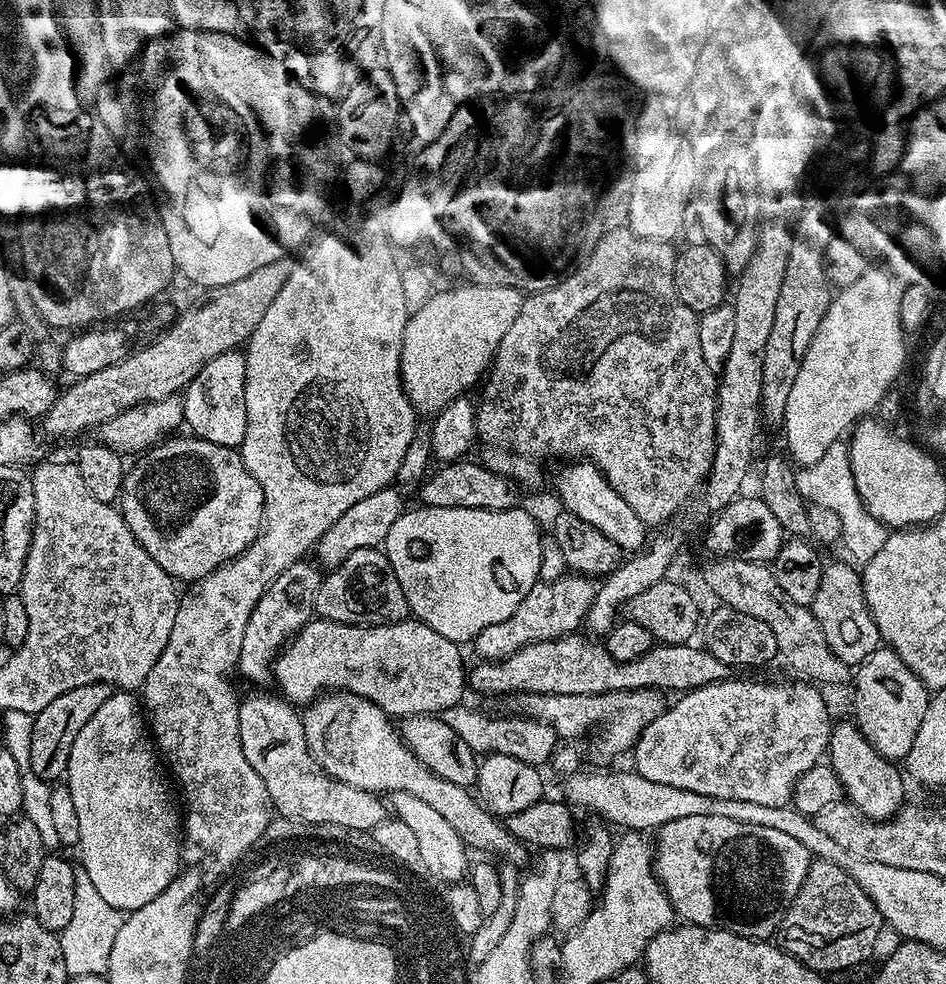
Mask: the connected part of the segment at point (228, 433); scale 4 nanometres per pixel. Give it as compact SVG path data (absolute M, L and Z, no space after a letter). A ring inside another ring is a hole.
M237 350L218 354L196 377L188 383L182 393L184 401L184 424L193 436L199 436L214 446L239 449L246 438L246 402L244 401L244 379L246 362L244 352Z

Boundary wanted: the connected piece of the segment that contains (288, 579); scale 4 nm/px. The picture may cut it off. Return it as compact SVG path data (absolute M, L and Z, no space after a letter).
M305 558L294 562L294 566L286 566L286 570L282 570L282 574L270 582L262 598L258 598L258 606L254 606L250 613L250 622L246 622L238 672L250 683L260 684L256 686L264 686L267 680L269 683L273 679L276 657L280 655L281 648L313 619L316 591L320 588L322 572L310 561L311 559Z

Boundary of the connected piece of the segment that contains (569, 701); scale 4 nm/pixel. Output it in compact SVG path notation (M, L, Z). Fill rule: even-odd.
M638 688L629 692L603 692L597 696L590 694L534 694L533 692L517 692L511 697L513 713L521 716L533 716L535 720L554 726L557 737L572 742L575 736L584 736L592 727L600 728L600 741L596 744L596 752L600 756L620 756L623 752L631 753L636 747L638 738L654 718L664 713L666 700L655 688Z

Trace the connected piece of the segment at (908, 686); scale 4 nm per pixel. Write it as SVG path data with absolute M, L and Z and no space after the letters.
M881 646L859 664L854 672L856 693L852 696L854 722L862 730L866 742L888 760L903 761L910 752L918 728L922 726L930 689L898 658L893 648Z

